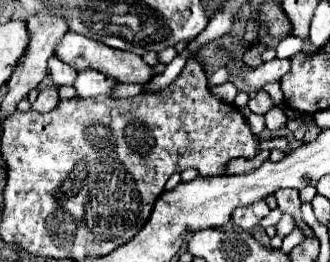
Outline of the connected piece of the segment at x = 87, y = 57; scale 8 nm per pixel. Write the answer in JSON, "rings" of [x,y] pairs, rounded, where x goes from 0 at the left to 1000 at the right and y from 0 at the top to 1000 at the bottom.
{"rings":[[[200,118],[200,134],[182,149],[176,179],[164,179],[164,210],[194,233],[200,248],[224,256],[230,271],[267,271],[267,263],[297,263],[333,294],[345,294],[364,317],[442,317],[461,294],[461,256],[430,233],[424,210],[400,210],[388,195],[358,195],[339,179],[321,179],[315,164],[297,164],[285,149],[267,149],[261,134]]]}

